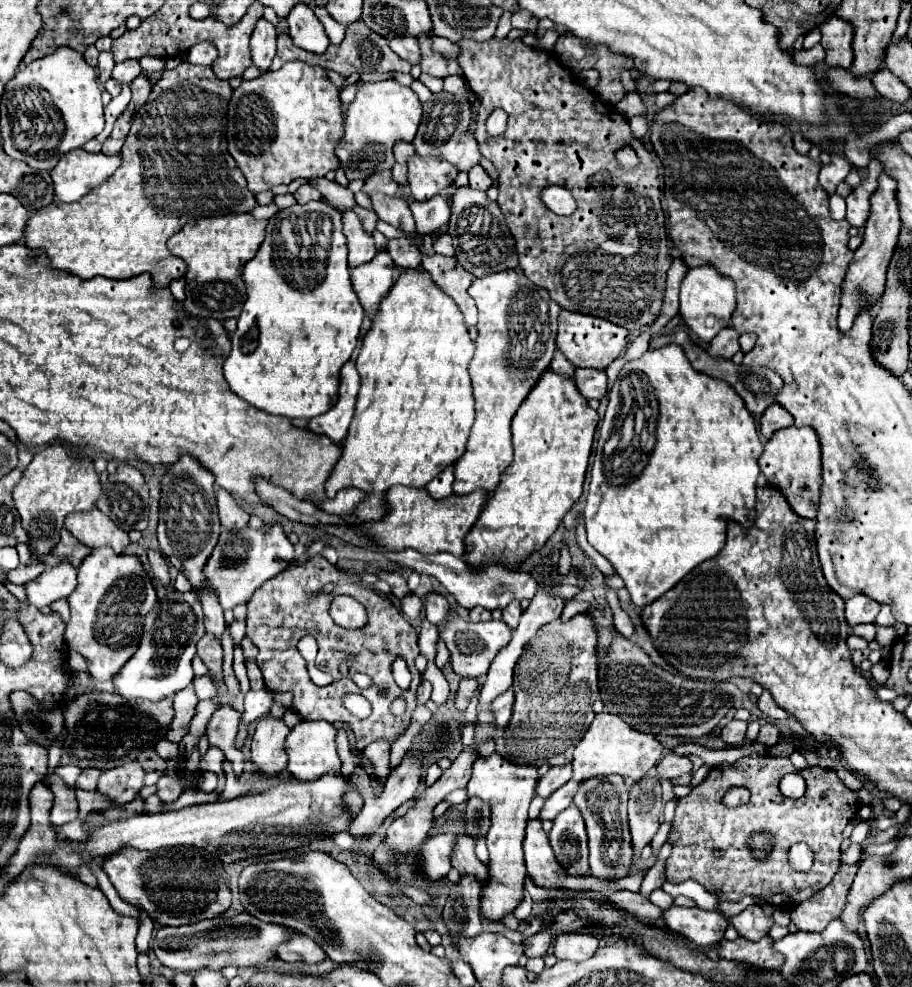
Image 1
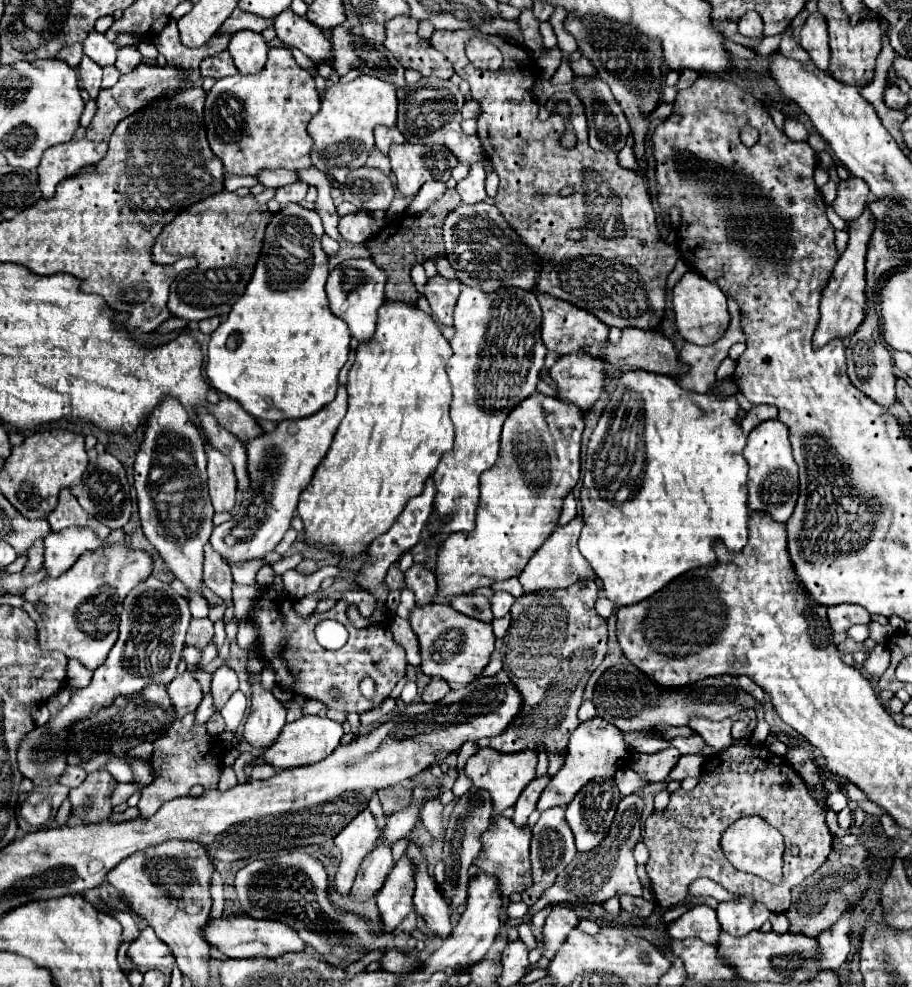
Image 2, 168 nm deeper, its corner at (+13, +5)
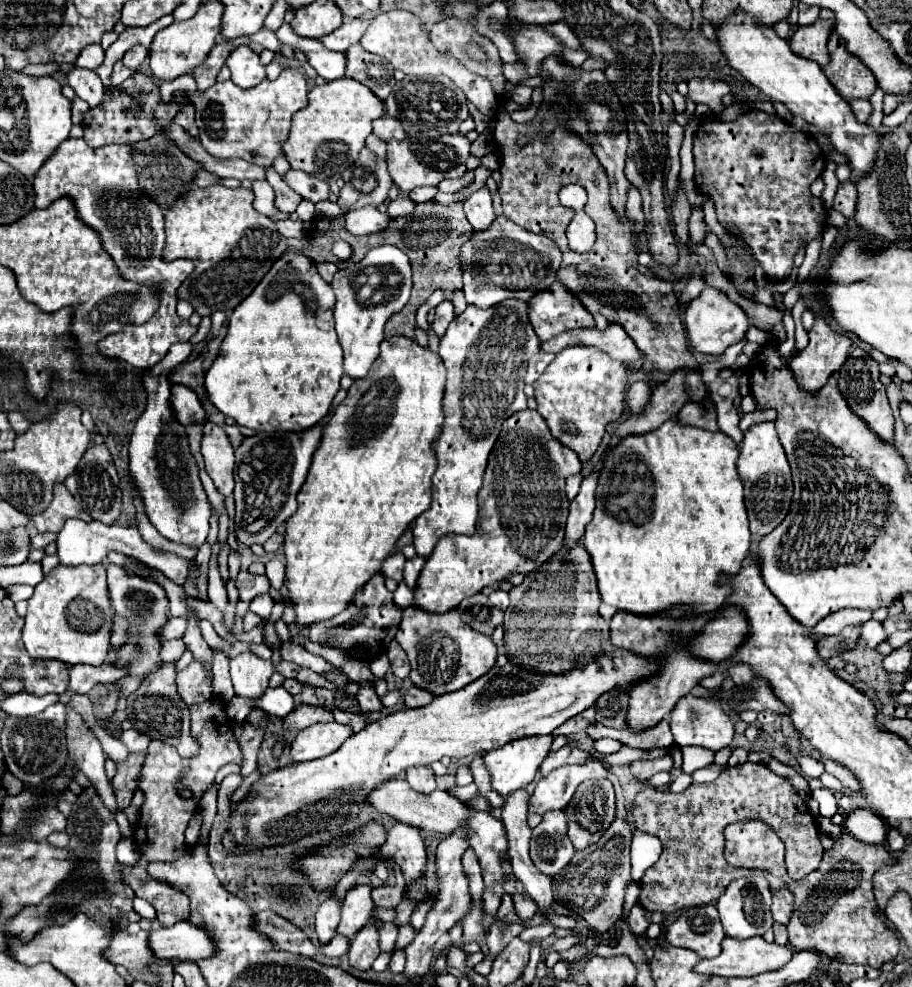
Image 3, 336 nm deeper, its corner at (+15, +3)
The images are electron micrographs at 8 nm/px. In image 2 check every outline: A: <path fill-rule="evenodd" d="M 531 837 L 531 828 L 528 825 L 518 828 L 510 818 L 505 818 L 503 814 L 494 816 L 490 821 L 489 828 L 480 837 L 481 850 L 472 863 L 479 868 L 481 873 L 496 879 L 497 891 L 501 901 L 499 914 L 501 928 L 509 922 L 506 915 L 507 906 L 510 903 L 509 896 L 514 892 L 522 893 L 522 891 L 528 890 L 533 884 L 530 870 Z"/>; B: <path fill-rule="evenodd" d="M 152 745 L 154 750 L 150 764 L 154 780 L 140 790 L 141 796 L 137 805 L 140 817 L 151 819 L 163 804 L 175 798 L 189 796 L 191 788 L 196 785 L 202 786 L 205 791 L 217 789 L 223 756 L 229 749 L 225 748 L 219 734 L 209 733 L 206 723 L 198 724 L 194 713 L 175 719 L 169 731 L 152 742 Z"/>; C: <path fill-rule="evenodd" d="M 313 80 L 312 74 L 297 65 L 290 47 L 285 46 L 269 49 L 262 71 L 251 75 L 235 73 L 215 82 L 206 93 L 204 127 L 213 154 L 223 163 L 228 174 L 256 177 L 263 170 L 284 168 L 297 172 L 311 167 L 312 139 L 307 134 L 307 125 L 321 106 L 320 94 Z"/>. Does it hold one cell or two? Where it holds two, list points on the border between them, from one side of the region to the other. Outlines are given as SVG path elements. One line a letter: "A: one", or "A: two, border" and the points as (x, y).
A: one
B: one
C: one

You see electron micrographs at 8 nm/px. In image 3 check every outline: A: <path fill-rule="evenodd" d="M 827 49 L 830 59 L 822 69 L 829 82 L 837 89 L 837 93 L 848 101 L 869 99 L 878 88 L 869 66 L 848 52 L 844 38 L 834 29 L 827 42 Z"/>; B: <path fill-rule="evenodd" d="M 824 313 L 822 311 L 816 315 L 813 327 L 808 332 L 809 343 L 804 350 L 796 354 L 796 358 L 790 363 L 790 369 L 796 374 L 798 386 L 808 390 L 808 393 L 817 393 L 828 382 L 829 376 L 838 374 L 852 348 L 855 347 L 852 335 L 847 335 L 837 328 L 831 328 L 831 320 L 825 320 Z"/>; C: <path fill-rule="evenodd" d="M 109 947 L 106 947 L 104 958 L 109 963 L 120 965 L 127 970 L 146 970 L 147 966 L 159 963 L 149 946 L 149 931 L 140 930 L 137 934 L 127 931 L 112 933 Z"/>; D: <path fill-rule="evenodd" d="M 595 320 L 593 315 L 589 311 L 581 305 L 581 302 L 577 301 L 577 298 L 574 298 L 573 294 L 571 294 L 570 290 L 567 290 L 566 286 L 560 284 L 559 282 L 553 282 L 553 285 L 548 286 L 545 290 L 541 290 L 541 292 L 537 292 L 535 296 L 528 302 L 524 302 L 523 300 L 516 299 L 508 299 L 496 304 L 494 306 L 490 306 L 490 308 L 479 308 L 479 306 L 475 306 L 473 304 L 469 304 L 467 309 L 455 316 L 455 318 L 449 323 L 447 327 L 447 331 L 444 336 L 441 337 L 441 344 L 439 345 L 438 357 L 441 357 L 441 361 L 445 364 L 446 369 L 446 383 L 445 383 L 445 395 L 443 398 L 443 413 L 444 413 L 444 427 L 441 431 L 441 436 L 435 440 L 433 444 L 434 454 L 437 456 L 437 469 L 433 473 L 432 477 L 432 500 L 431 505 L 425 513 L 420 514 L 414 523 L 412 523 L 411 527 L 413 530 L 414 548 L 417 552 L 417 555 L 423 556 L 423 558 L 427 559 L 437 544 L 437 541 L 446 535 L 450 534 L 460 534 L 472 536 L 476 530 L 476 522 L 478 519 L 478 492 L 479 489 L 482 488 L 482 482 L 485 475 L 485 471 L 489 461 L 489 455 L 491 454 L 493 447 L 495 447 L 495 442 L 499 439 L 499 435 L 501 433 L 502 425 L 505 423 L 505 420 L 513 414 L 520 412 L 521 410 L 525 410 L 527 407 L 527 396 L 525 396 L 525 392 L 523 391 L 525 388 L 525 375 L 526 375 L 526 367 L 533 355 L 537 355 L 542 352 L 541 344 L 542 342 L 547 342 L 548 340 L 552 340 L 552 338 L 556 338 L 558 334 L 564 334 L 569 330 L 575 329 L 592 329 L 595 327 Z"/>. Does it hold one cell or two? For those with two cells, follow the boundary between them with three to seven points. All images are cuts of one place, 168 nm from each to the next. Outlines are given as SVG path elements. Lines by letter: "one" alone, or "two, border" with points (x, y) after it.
A: one
B: one
C: one
D: two, border (528, 302), (528, 320), (541, 343)

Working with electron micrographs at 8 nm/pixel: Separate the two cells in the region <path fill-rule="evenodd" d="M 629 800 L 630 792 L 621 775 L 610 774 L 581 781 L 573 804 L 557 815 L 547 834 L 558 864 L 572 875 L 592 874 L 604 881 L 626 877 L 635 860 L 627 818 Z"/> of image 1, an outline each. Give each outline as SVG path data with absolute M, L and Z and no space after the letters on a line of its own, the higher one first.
M610 774L581 781L573 797L573 804L584 818L589 846L589 874L604 881L617 881L626 877L633 867L634 848L627 818L630 792L623 776Z
M576 805L564 809L553 820L549 836L558 864L572 875L589 874L589 846L582 813Z

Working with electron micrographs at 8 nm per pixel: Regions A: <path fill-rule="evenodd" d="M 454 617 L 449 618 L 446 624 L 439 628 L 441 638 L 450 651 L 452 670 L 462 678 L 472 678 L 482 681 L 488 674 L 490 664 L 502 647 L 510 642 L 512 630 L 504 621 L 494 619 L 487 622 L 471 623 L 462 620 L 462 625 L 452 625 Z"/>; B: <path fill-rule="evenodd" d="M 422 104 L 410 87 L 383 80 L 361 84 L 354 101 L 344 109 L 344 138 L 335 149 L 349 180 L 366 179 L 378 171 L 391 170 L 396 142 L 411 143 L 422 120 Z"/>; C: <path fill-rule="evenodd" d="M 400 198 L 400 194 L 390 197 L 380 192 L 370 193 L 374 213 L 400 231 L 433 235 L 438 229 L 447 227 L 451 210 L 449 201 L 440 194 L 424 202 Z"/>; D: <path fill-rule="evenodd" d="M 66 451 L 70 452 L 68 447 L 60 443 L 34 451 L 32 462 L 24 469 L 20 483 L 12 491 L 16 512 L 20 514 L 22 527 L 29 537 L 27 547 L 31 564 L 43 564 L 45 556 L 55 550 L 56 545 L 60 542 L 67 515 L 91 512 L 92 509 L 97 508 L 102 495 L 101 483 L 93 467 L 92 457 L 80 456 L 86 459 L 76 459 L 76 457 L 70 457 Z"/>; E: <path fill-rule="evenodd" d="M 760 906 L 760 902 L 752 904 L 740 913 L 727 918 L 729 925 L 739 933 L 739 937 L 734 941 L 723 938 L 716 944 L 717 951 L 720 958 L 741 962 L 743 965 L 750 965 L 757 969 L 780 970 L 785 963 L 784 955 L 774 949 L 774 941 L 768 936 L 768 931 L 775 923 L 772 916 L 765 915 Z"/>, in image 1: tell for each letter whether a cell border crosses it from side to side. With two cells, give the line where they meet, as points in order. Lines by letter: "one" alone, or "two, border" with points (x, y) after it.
A: one
B: one
C: two, border (410, 201), (408, 208), (415, 222), (417, 232)
D: one
E: two, border (767, 935), (762, 936), (758, 940), (739, 937)

